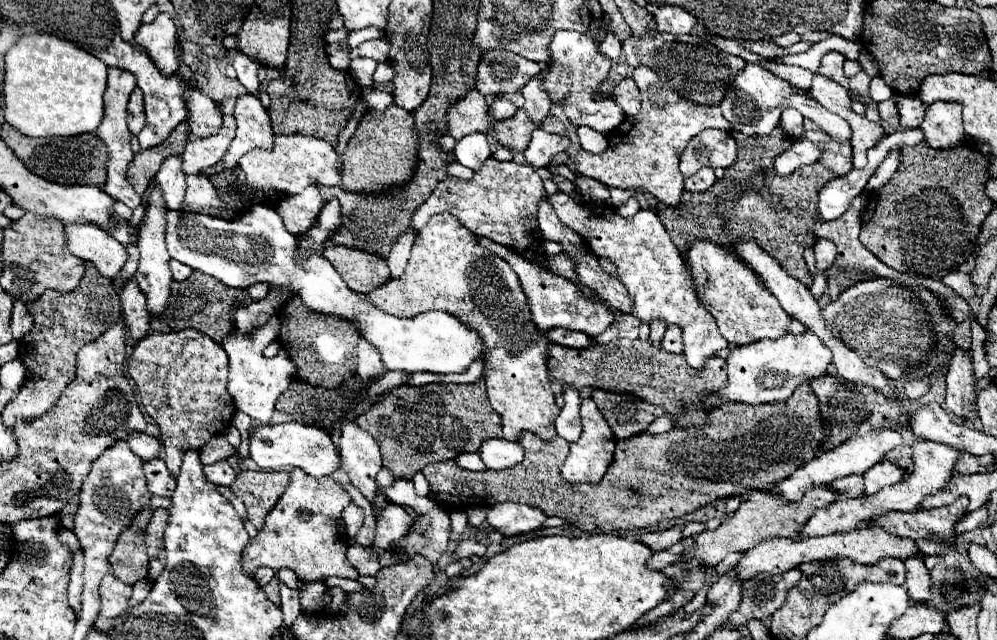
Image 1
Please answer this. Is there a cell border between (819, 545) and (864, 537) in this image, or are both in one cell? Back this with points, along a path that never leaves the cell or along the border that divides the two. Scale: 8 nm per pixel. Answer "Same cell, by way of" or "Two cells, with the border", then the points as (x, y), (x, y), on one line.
Same cell, by way of (850, 551)

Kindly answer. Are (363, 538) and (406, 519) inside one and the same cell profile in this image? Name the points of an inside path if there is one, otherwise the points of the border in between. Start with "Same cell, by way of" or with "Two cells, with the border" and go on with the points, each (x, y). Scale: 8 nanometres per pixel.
Two cells, with the border (369, 547), (372, 545), (372, 542), (374, 541), (376, 529), (377, 519), (375, 518), (373, 513)

